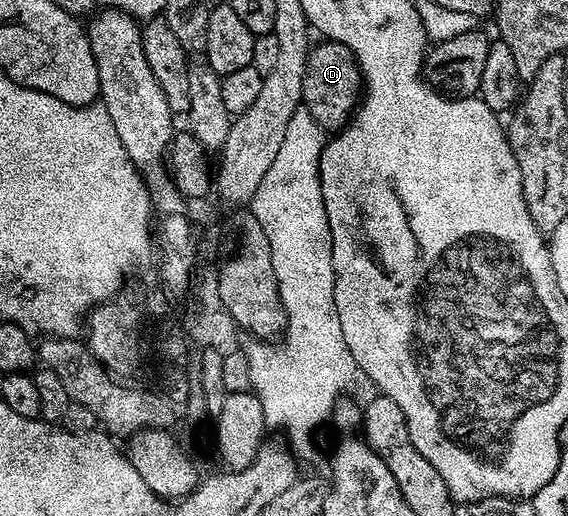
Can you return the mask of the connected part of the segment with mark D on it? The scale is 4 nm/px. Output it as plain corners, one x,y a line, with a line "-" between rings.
321,39
310,48
307,67
303,71
303,95
301,103
304,112
319,123
326,131
340,131
349,124
363,96
363,74
357,68
357,56
338,41

